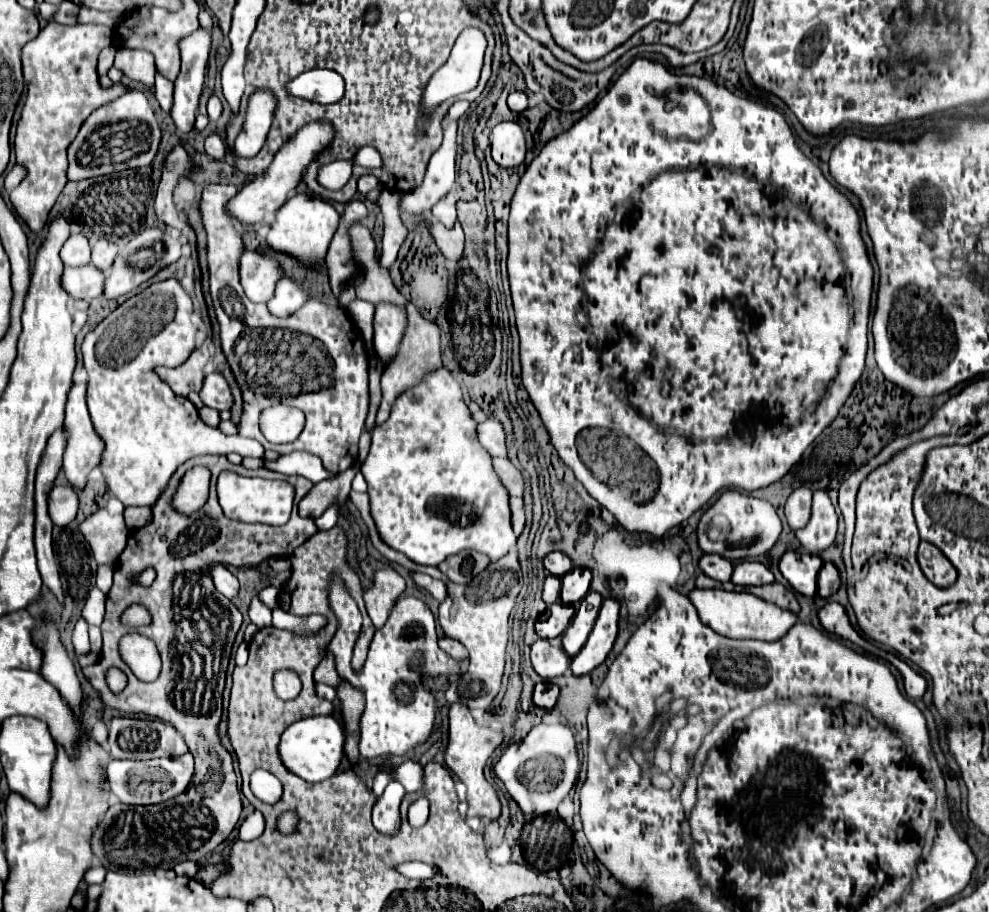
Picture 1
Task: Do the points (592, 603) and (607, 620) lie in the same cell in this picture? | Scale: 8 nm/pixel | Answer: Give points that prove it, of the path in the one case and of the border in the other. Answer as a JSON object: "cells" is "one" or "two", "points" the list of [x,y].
{"cells":"two","points":[[570,659],[574,658],[585,647],[585,644],[587,643],[589,636],[591,635],[593,626],[597,621],[597,616],[599,615],[603,599]]}

